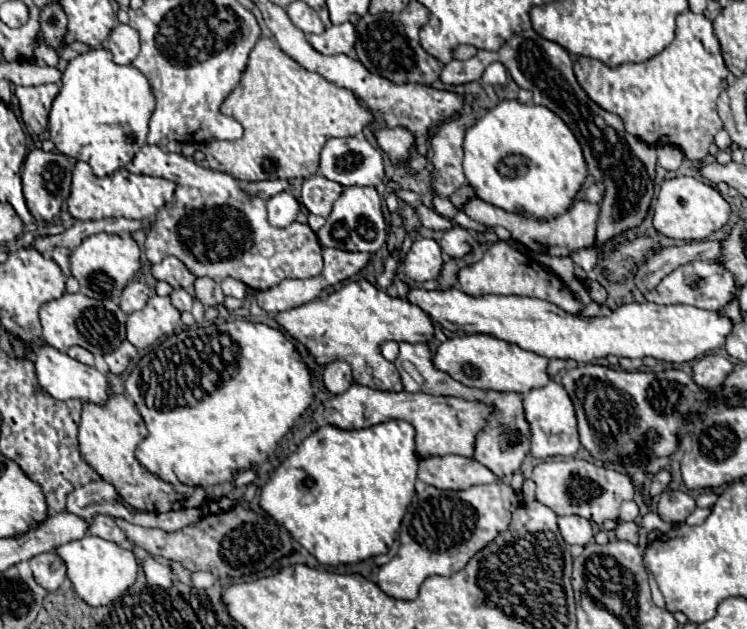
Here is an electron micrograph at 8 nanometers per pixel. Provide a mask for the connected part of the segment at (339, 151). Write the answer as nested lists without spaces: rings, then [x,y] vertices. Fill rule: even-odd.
[[[347,137],[347,139],[329,139],[321,151],[321,163],[319,163],[319,171],[327,177],[333,179],[337,183],[341,183],[343,187],[349,185],[369,185],[369,187],[377,187],[379,183],[383,183],[385,177],[385,169],[383,169],[383,155],[377,147],[373,147],[365,137],[357,139],[357,137]]]

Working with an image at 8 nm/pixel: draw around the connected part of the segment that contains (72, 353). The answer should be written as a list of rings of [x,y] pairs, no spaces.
[[[71,347],[69,351],[67,351],[67,355],[69,357],[73,357],[73,359],[77,359],[77,361],[81,361],[81,363],[85,363],[85,365],[91,365],[93,367],[93,355],[87,351],[87,349],[83,349],[83,347]]]

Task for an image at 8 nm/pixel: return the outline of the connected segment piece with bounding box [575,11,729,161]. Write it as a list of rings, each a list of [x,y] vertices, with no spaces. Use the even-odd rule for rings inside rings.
[[[683,11],[677,17],[677,29],[675,39],[671,45],[667,45],[659,55],[651,57],[643,63],[625,63],[615,69],[603,65],[597,59],[579,57],[575,61],[575,75],[579,85],[585,89],[585,93],[599,103],[605,111],[611,111],[619,115],[625,121],[625,129],[645,141],[647,145],[661,147],[661,145],[677,145],[683,149],[685,157],[691,161],[703,161],[703,157],[709,153],[709,145],[713,143],[715,133],[723,127],[721,119],[715,109],[715,101],[719,93],[727,87],[729,69],[725,67],[725,61],[721,57],[721,45],[715,37],[713,23],[705,15],[697,15],[693,11]]]

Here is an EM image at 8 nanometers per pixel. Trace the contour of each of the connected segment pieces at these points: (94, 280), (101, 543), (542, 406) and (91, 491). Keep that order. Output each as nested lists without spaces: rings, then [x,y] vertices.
[[[97,233],[73,249],[71,253],[71,275],[79,281],[81,293],[93,299],[113,299],[119,301],[123,287],[129,279],[139,271],[139,245],[131,235],[115,235],[115,233]]]
[[[85,535],[79,541],[61,545],[57,549],[57,555],[67,563],[67,577],[71,579],[77,595],[93,607],[111,603],[115,597],[127,591],[137,579],[139,565],[135,555],[129,549],[123,549],[121,545],[115,545],[113,541],[105,541],[101,537]]]
[[[551,379],[545,387],[531,389],[531,393],[523,395],[523,411],[525,411],[527,423],[531,425],[531,455],[535,459],[577,453],[577,449],[579,449],[577,419],[575,419],[573,403],[571,403],[567,391],[563,389],[563,385],[559,385]]]
[[[103,479],[91,481],[79,489],[73,489],[67,495],[67,511],[85,521],[89,521],[97,513],[111,515],[111,517],[123,517],[127,521],[133,521],[137,517],[123,507],[115,487]]]

